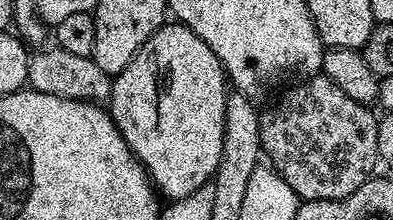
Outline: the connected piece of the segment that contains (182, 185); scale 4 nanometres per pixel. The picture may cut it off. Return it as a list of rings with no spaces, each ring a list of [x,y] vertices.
[[[177,21],[163,23],[148,41],[128,61],[126,68],[113,76],[110,84],[108,110],[114,124],[120,129],[128,149],[145,167],[150,182],[166,201],[197,196],[202,186],[209,184],[222,163],[224,149],[224,113],[228,80],[222,62],[212,53],[192,29]]]

